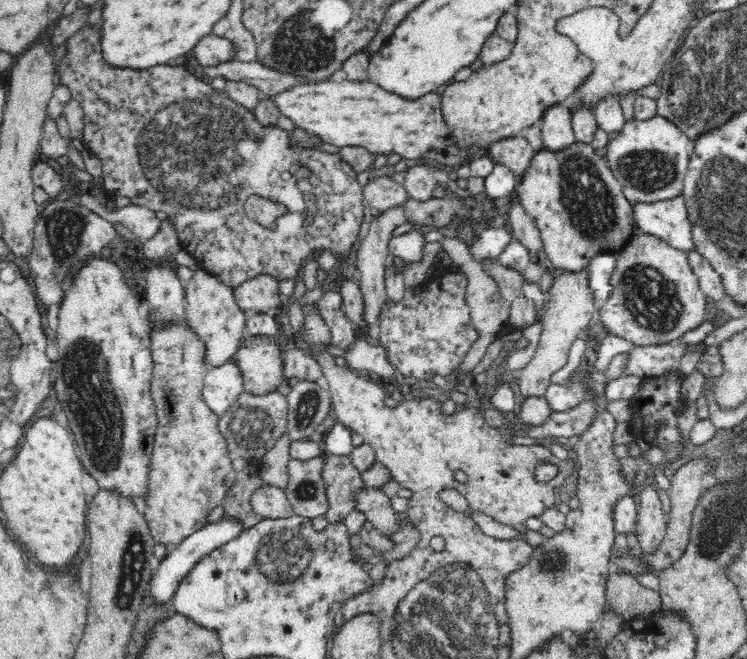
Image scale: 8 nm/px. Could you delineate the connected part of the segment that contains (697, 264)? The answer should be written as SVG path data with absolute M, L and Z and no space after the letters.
M691 249L687 251L688 262L698 277L699 287L705 296L713 301L729 299L724 290L721 276L713 269L713 266L704 258L702 253Z

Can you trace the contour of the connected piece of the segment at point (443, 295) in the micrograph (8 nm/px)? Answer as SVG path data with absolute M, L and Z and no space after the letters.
M436 267L429 281L423 282L416 288L406 288L404 298L400 302L386 300L378 318L380 339L376 342L388 350L387 359L400 374L428 381L434 374L450 378L459 368L464 356L478 338L478 331L473 325L470 307L465 299L466 289L467 276L463 272L450 272Z

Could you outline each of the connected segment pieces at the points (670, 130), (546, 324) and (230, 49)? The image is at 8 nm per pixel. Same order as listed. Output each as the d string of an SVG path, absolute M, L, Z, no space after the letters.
M657 114L646 120L625 121L624 126L611 135L605 155L607 165L622 185L625 198L631 203L654 203L670 200L683 192L683 182L688 172L690 154L694 152L694 140L688 138L673 122Z
M586 269L580 272L564 271L554 278L553 285L548 291L552 297L549 304L546 304L544 316L540 318L543 326L541 337L531 360L521 368L521 374L518 375L519 389L524 397L546 395L552 374L556 374L568 362L572 341L587 330L592 315L597 311Z
M211 32L198 43L193 49L194 57L202 67L219 66L224 62L235 60L235 45L230 39Z

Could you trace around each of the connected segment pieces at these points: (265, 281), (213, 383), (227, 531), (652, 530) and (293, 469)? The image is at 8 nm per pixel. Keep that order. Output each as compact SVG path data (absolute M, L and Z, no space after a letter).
M261 274L234 288L234 298L246 314L272 313L281 308L279 280Z
M234 360L208 369L204 377L203 398L217 416L224 416L237 403L242 392L242 369Z
M220 519L215 523L206 523L204 528L200 528L198 532L194 532L192 536L182 539L177 545L170 547L158 567L157 573L152 576L149 588L154 603L166 603L173 598L179 584L188 576L191 568L207 554L210 554L215 548L234 540L243 532L242 521L240 519Z
M656 482L642 488L639 494L640 507L636 518L635 536L643 552L653 552L667 532L668 518L664 514L663 506L658 496Z
M324 455L310 460L290 460L288 482L284 489L296 515L316 518L328 510L326 485L322 477L324 465Z

